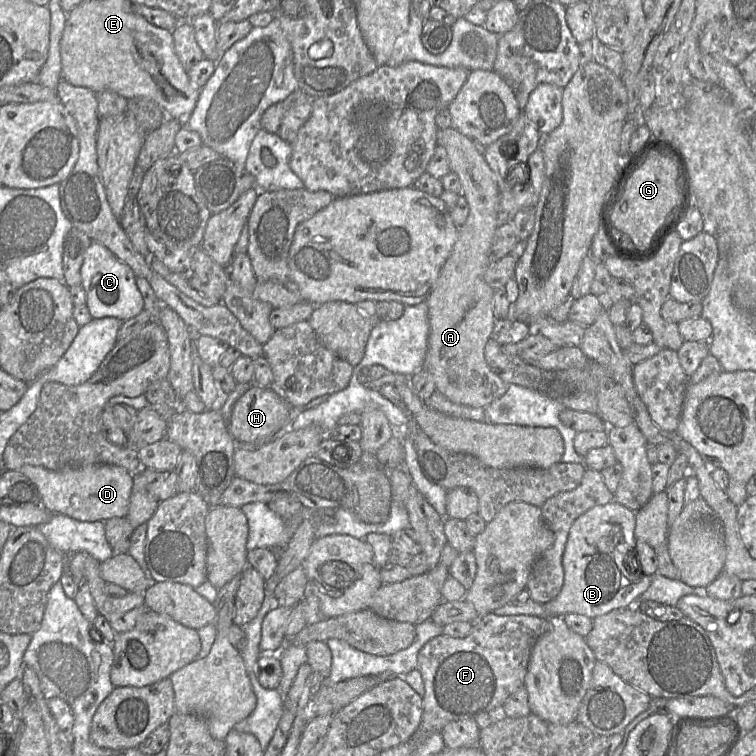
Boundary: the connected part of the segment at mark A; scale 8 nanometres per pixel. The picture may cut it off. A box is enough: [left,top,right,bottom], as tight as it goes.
[422,127,509,408]

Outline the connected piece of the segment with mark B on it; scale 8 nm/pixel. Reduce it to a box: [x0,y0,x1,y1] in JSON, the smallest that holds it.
[541,500,652,619]

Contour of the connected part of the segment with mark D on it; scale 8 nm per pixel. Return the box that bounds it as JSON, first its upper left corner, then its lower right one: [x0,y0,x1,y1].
[18,464,134,522]

